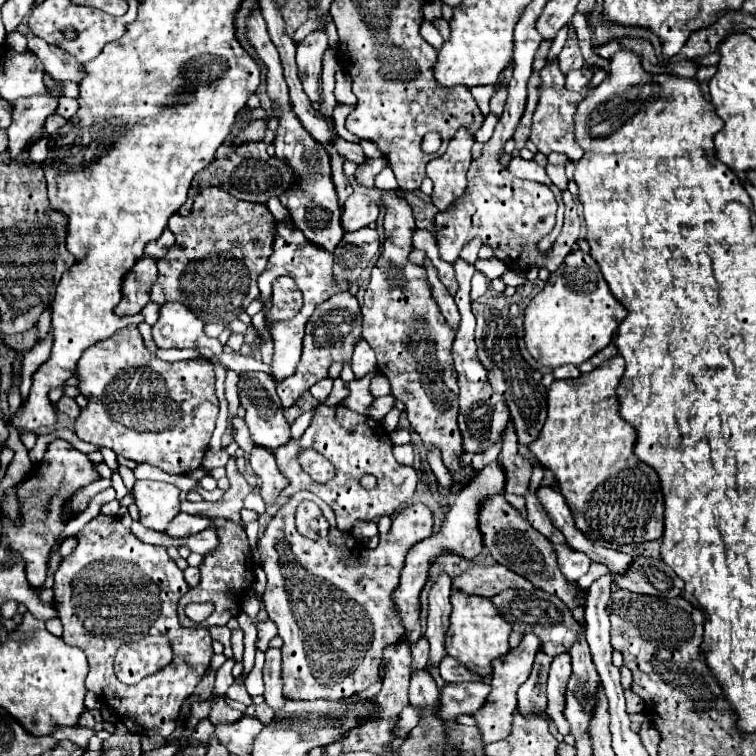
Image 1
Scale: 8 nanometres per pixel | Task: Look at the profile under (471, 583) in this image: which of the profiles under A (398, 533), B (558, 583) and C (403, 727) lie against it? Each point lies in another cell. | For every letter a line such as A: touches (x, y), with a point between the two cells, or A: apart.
A: apart
B: touches (517, 573)
C: apart

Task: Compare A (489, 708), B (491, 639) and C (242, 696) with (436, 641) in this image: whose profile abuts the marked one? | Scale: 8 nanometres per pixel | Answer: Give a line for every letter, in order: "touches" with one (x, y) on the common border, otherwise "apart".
A: apart
B: touches (449, 624)
C: apart

